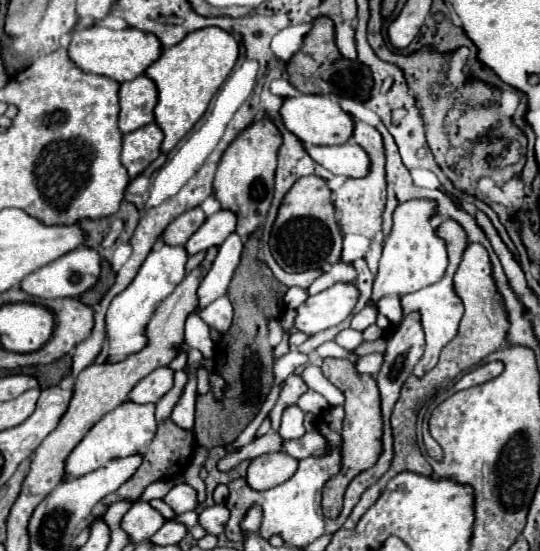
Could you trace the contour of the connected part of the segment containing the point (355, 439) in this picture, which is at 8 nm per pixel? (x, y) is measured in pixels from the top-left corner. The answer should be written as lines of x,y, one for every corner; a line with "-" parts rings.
326,358
322,364
322,372
326,372
326,378
330,378
330,372
336,374
336,384
338,390
346,396
344,402
344,422
342,422
342,468
336,476
332,476
326,482
326,494
322,496
322,510
328,518
336,518
342,510
342,500
344,500
344,488
350,484
350,480
374,466
378,460
380,448
382,448
382,416
380,416
380,394
376,392
376,382
368,374
358,374
354,370
354,364
350,360
336,360
336,358

